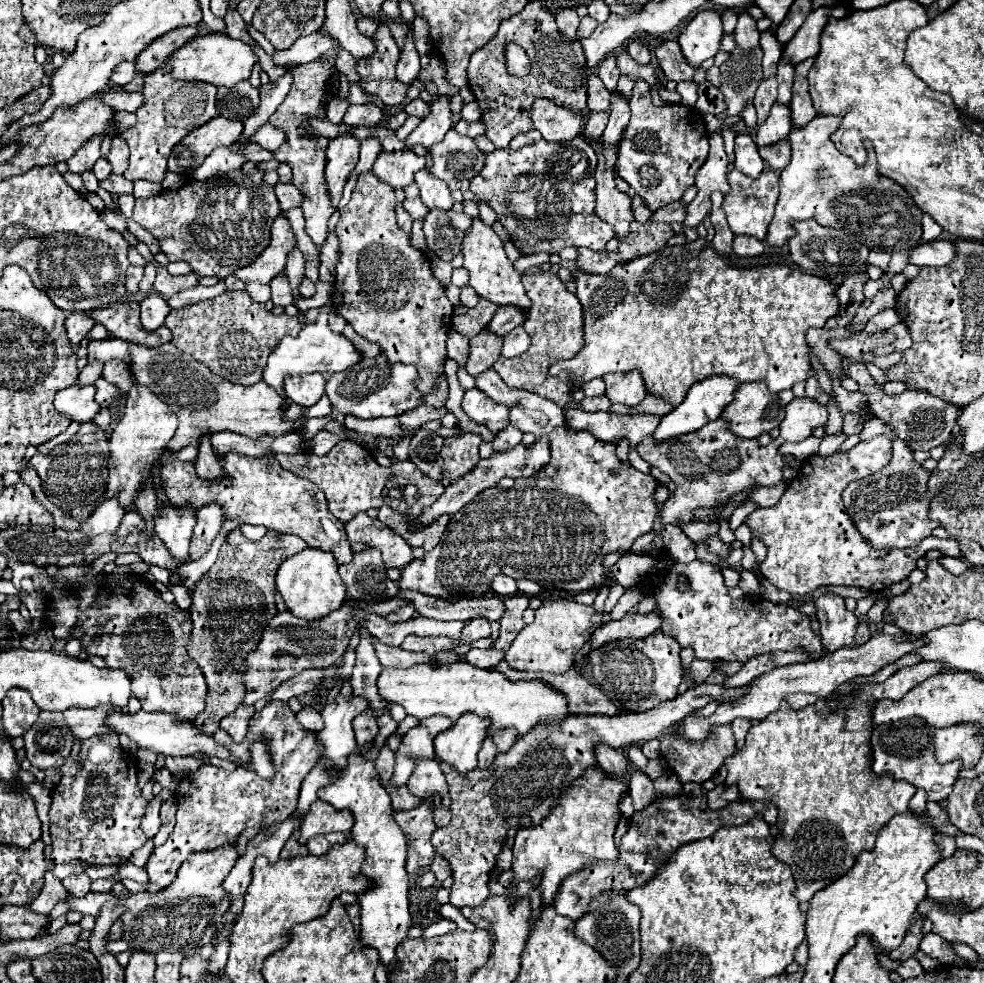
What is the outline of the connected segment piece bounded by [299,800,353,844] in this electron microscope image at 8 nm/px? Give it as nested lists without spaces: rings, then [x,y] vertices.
[[[315,800],[315,804],[309,810],[309,816],[305,816],[303,826],[299,830],[299,842],[307,844],[309,838],[331,832],[349,834],[351,826],[353,826],[353,816],[349,810],[337,810],[323,800]]]

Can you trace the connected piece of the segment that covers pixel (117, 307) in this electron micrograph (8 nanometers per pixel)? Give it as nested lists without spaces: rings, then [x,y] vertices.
[[[117,302],[107,308],[89,310],[87,316],[93,316],[95,324],[103,324],[113,338],[121,338],[127,342],[137,342],[141,346],[161,346],[171,340],[171,332],[167,326],[157,328],[157,332],[145,332],[139,322],[139,304],[137,302]]]

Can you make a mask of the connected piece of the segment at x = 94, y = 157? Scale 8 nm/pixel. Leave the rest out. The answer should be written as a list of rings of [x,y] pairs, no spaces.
[[[95,136],[93,140],[89,140],[89,144],[85,144],[81,150],[77,150],[77,154],[67,160],[69,172],[83,174],[85,170],[91,170],[93,164],[101,158],[101,154],[99,154],[101,140],[103,140],[103,136]]]

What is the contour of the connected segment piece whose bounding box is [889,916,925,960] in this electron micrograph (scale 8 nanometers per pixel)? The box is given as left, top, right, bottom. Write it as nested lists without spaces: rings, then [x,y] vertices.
[[[921,916],[919,920],[915,920],[915,922],[909,926],[909,930],[907,930],[901,946],[895,948],[893,952],[889,952],[889,958],[891,958],[891,960],[907,960],[907,958],[911,958],[911,956],[919,950],[919,942],[921,942],[921,938],[923,938],[923,934],[921,934],[921,924],[923,924],[923,920],[925,920],[925,916]]]

